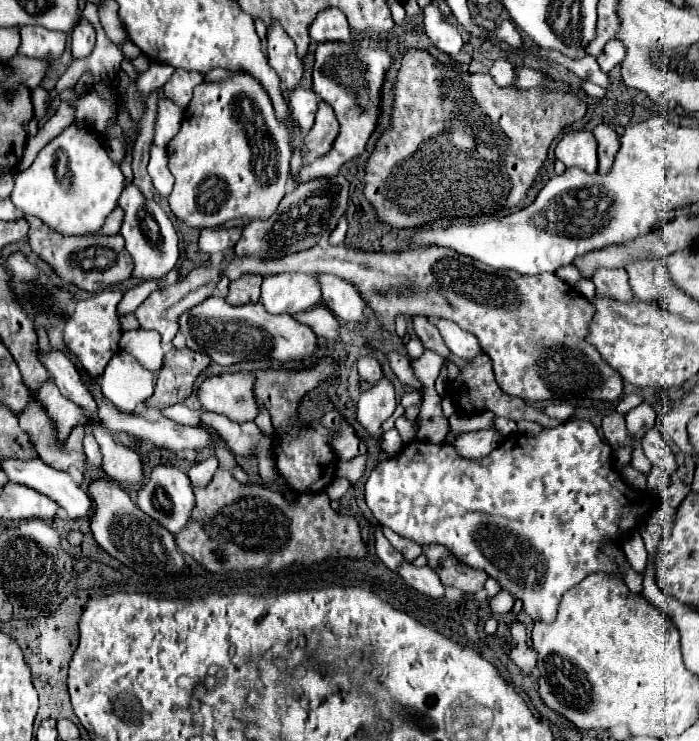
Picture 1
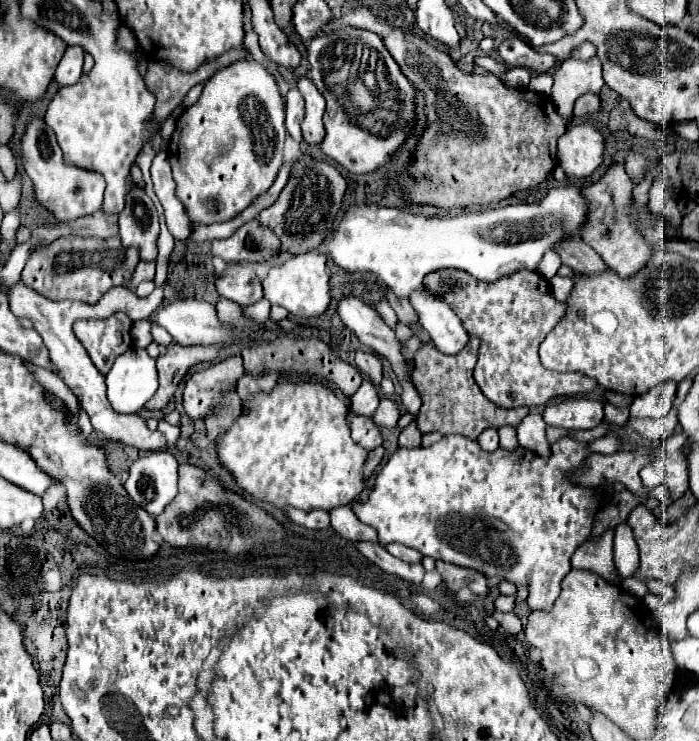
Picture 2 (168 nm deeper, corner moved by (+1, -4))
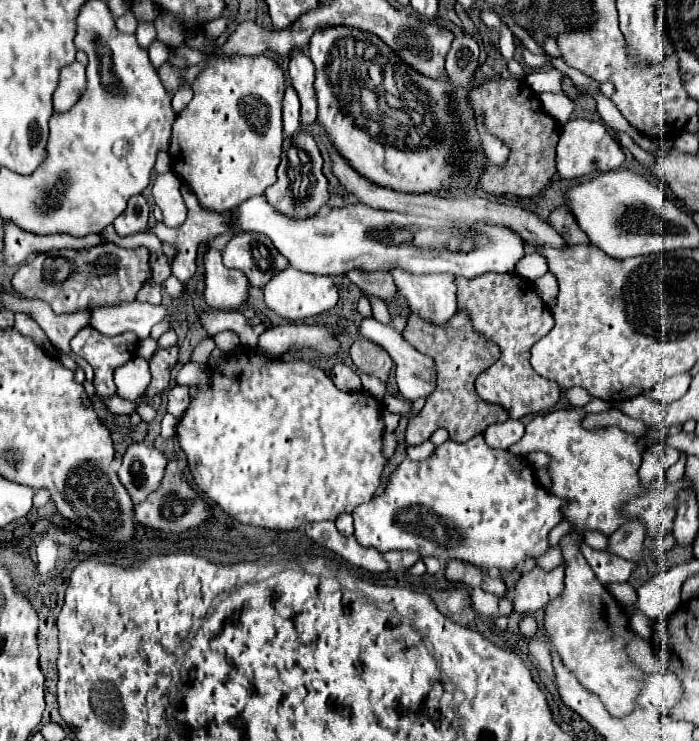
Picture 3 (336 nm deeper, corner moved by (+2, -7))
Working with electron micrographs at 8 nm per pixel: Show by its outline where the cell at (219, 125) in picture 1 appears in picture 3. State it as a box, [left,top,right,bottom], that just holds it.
[170,31,284,211]

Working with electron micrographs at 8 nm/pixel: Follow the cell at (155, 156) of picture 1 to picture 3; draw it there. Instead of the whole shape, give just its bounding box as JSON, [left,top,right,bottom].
[152,171,186,227]

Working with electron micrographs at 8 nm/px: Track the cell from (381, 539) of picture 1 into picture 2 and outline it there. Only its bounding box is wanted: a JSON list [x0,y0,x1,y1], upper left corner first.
[331,506,379,544]

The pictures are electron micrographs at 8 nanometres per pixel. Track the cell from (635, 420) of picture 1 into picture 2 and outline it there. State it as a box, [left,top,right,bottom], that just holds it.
[629,380,677,420]

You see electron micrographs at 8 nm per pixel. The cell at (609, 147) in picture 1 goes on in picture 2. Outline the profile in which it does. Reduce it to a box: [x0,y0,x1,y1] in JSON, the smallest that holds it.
[581,164,653,280]

